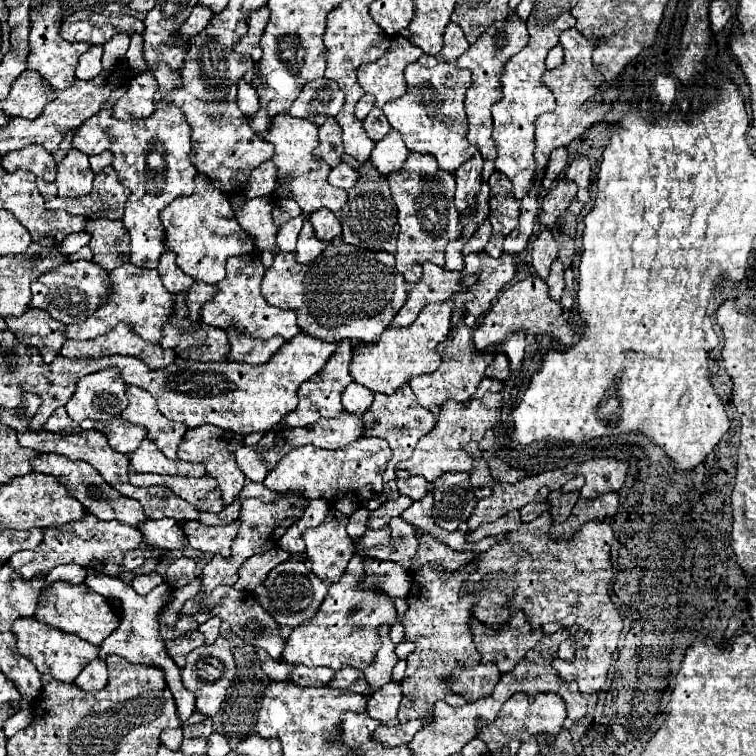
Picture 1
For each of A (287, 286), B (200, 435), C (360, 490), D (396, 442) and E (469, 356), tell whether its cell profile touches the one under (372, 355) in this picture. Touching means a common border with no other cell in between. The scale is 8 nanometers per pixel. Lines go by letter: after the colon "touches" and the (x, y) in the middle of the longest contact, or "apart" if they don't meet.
A: touches (379, 337)
B: apart
C: apart
D: touches (392, 392)
E: touches (440, 360)

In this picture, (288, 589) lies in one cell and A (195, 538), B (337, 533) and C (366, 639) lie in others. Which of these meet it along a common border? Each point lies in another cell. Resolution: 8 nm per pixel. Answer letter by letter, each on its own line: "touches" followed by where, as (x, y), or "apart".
A: apart
B: touches (313, 572)
C: touches (312, 616)

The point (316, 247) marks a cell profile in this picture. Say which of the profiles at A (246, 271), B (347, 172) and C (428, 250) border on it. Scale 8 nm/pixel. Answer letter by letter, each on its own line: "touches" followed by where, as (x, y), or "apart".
A: apart
B: apart
C: apart

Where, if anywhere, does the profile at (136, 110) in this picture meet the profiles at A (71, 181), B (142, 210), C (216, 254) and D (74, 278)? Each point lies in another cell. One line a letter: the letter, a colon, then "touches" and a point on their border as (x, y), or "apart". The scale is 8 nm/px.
A: apart
B: touches (132, 119)
C: apart
D: apart

